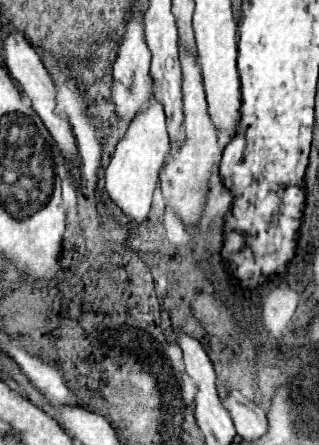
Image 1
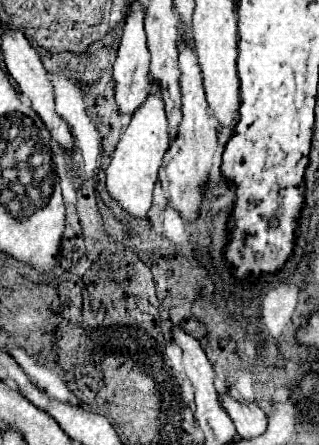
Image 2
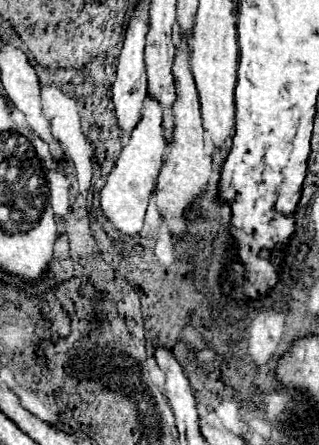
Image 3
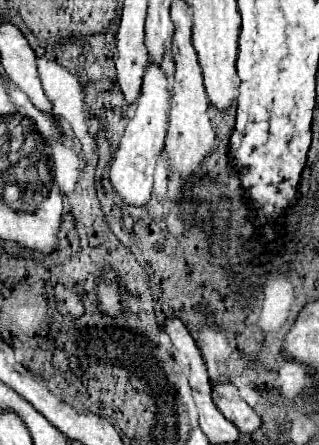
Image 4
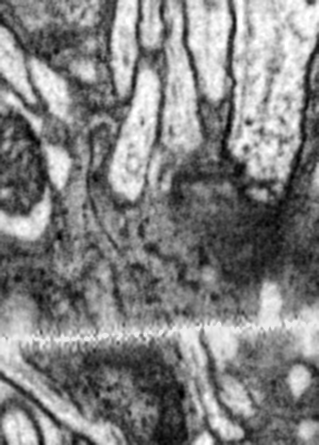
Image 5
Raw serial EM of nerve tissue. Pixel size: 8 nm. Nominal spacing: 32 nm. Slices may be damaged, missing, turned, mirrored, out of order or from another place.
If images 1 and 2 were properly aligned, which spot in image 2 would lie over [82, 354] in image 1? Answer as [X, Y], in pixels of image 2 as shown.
[82, 354]

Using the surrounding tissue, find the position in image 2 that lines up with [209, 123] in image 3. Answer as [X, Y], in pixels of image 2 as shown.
[212, 96]

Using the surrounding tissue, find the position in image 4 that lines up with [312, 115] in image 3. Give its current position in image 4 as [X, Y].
[315, 83]

